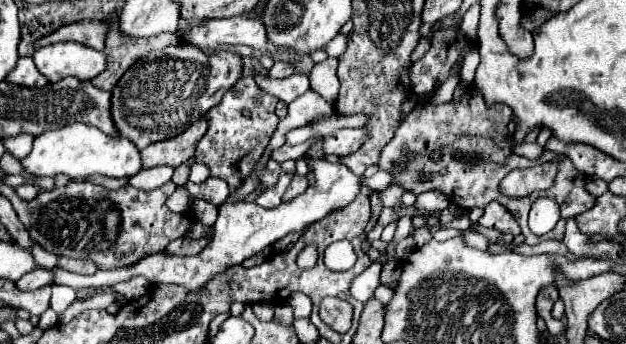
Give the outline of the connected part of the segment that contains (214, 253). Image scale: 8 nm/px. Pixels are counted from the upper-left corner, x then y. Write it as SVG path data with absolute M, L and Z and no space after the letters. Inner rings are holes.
M312 159L314 165L314 173L316 173L316 181L312 187L308 187L302 195L294 197L292 201L286 201L274 209L264 209L258 207L252 201L238 201L238 203L224 203L218 207L218 219L214 223L214 237L210 241L210 245L194 257L180 257L180 255L172 255L166 251L160 251L158 255L148 255L146 259L130 265L130 267L122 267L122 269L112 269L112 271L96 271L94 275L78 275L78 273L70 273L64 271L60 267L54 267L54 285L68 285L72 289L80 289L80 287L106 287L136 275L146 277L150 283L176 283L176 285L184 285L190 291L198 291L198 287L202 287L206 281L210 281L216 273L232 267L232 265L240 265L244 259L260 253L264 247L272 245L274 241L278 241L280 237L292 233L292 231L300 231L306 225L324 219L326 215L330 215L332 211L346 207L348 203L354 201L354 197L358 195L360 187L362 187L362 179L354 175L346 165L342 163L330 163L326 159Z

